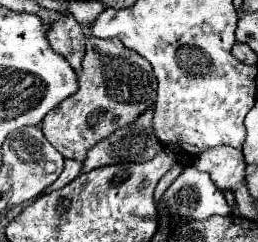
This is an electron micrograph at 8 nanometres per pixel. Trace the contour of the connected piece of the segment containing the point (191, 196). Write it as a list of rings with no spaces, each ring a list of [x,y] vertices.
[[[188,166],[164,194],[166,212],[174,222],[178,218],[204,220],[208,216],[229,215],[232,210],[224,193],[210,180],[208,172],[200,172]]]

